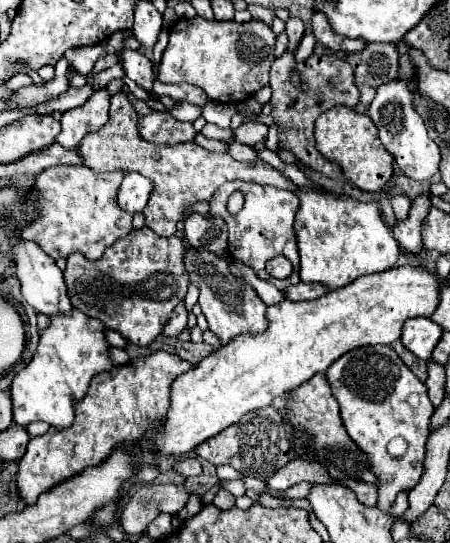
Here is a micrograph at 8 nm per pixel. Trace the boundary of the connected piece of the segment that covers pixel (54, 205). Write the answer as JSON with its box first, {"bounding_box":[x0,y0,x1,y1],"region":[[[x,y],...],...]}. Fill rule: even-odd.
{"bounding_box":[22,165,132,261],"region":[[[62,165],[62,167],[44,169],[34,179],[34,183],[28,187],[30,201],[36,207],[36,217],[22,231],[22,237],[36,241],[52,259],[60,259],[60,257],[66,259],[74,251],[84,253],[92,261],[100,259],[106,247],[110,247],[114,241],[118,241],[120,237],[124,237],[132,231],[132,215],[122,211],[116,205],[116,191],[118,191],[122,179],[124,179],[124,171],[94,173],[84,165]]]}

